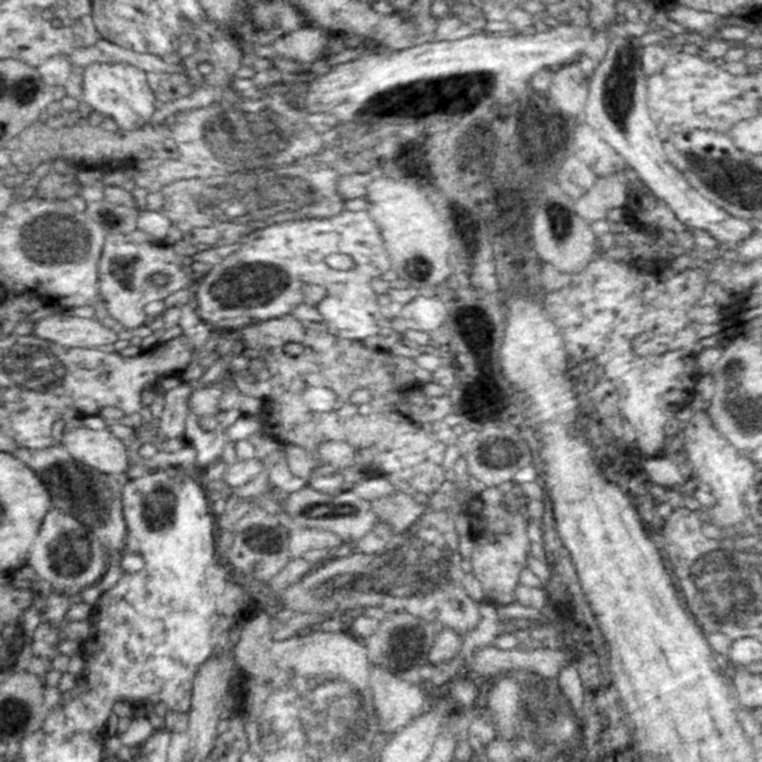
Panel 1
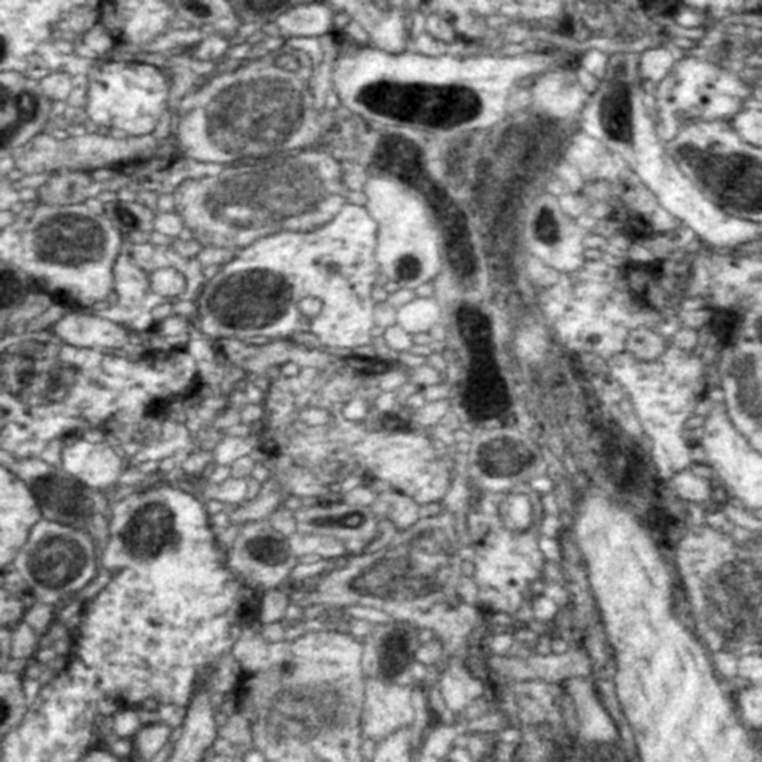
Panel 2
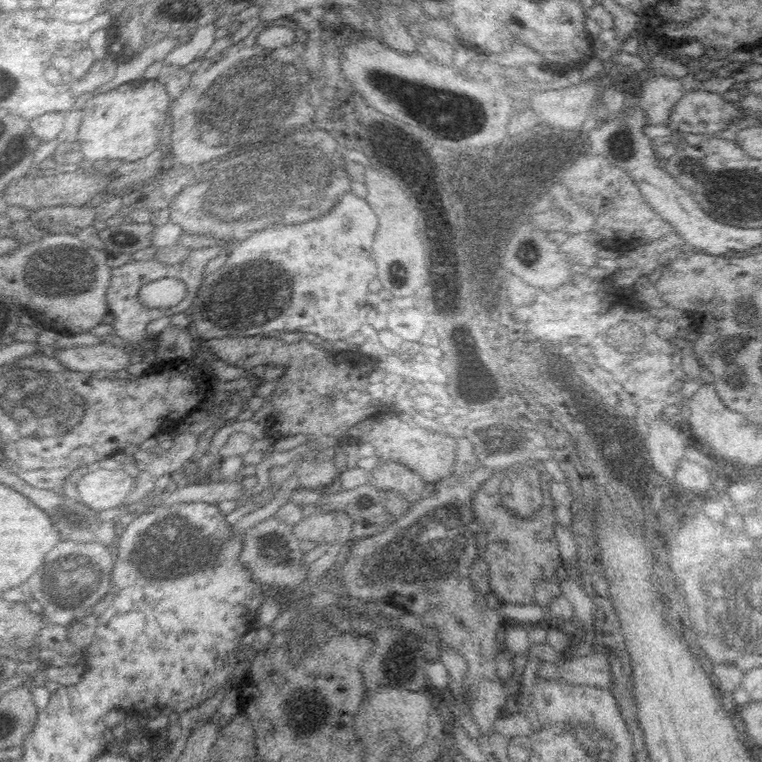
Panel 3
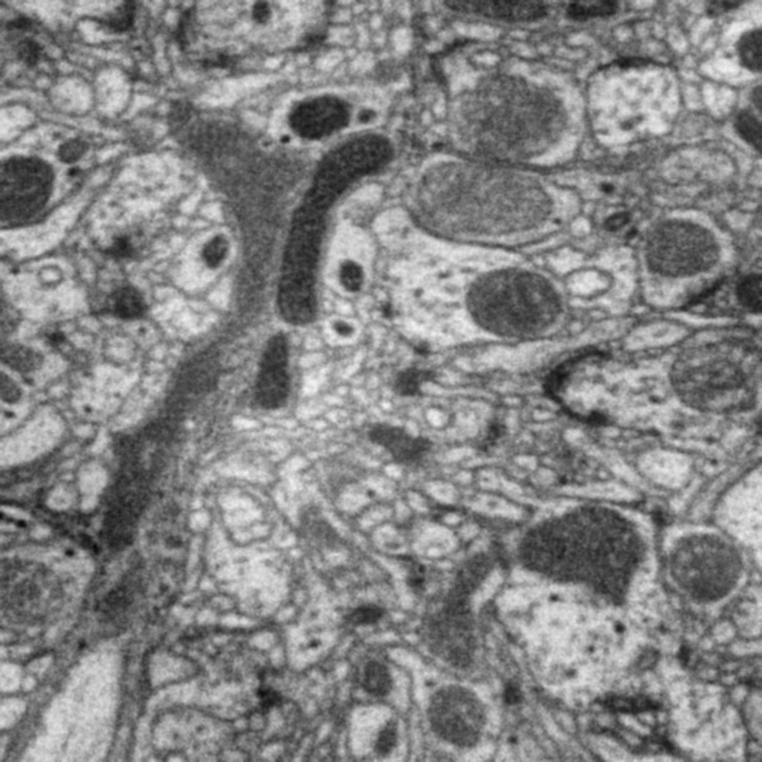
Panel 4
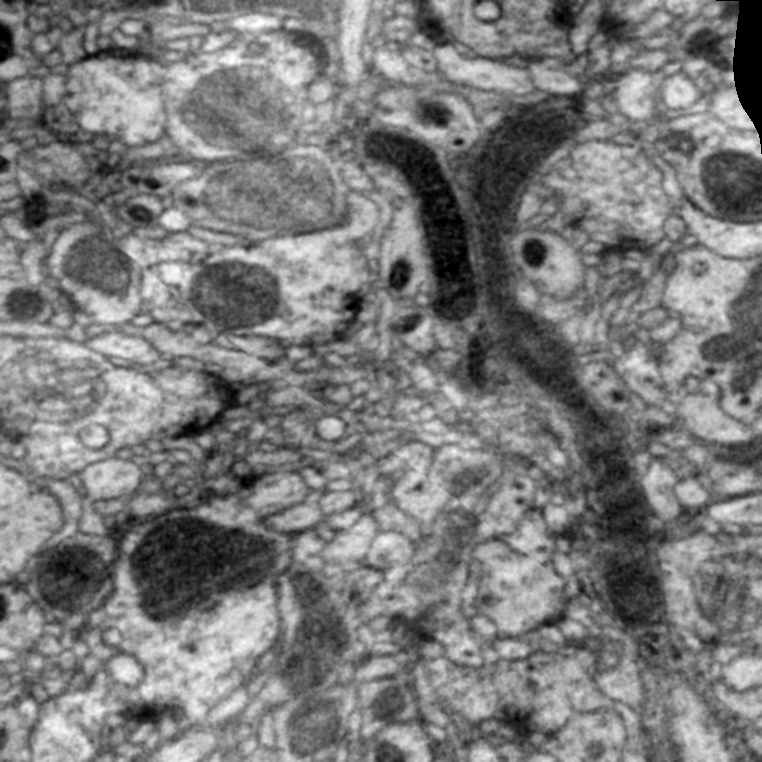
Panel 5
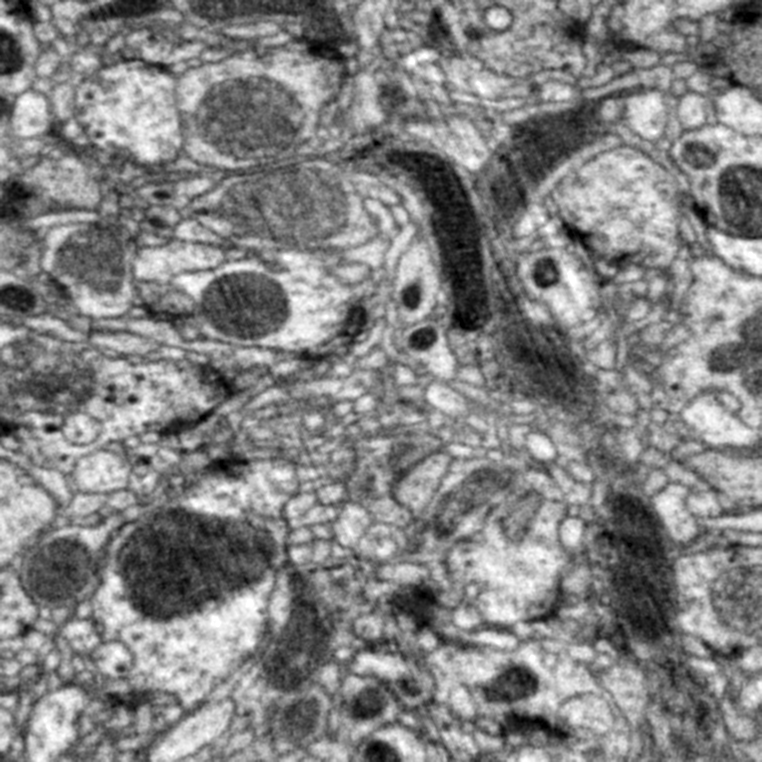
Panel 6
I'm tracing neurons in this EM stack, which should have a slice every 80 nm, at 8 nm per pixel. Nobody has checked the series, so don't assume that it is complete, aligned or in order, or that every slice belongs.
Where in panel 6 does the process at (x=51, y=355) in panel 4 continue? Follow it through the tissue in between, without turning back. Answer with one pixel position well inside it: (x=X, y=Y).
(x=746, y=332)

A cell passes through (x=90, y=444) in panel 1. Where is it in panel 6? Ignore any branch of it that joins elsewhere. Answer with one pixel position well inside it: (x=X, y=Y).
(x=102, y=471)

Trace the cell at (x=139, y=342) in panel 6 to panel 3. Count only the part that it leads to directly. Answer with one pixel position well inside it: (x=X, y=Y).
(x=96, y=359)

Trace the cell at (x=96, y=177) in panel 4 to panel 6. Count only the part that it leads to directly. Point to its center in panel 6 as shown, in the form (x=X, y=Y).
(x=761, y=257)

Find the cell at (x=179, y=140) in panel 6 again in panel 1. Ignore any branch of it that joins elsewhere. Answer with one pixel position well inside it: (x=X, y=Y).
(x=119, y=91)

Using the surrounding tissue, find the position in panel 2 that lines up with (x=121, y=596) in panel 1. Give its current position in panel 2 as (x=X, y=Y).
(x=108, y=596)

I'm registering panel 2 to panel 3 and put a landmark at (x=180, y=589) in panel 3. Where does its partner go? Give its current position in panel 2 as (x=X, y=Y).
(x=174, y=584)

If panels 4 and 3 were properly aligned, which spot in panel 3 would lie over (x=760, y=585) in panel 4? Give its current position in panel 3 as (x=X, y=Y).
(x=15, y=600)

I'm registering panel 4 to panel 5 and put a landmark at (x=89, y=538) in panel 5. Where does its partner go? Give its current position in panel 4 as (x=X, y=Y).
(x=684, y=529)

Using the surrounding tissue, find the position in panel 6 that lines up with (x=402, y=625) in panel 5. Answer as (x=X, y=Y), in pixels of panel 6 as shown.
(x=390, y=616)

